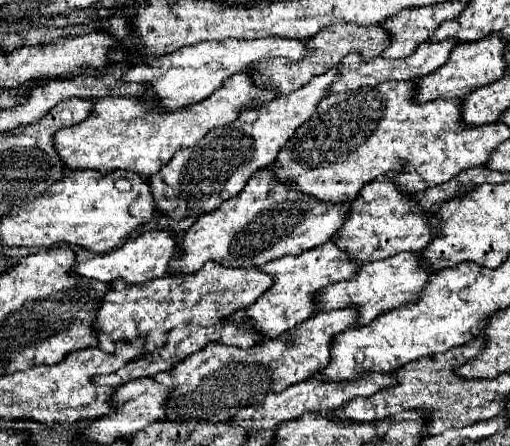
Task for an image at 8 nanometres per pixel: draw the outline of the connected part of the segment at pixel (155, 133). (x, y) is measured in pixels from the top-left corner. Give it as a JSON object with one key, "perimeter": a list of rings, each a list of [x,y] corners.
{"perimeter":[[[239,73],[225,79],[225,83],[211,93],[211,97],[177,111],[149,111],[137,97],[103,97],[93,105],[89,119],[57,131],[53,137],[53,147],[57,147],[65,169],[71,171],[93,169],[107,175],[115,169],[125,169],[141,177],[149,177],[167,165],[179,147],[191,147],[211,129],[235,121],[241,111],[263,105],[273,97],[273,91],[255,87],[249,73]]]}

